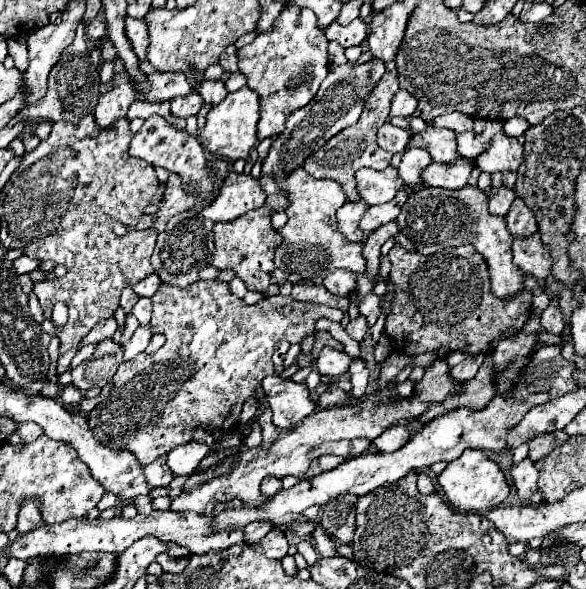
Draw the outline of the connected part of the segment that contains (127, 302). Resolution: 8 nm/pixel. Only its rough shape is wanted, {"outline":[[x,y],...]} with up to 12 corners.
{"outline":[[132,288],[122,290],[120,306],[130,314],[138,296]]}

